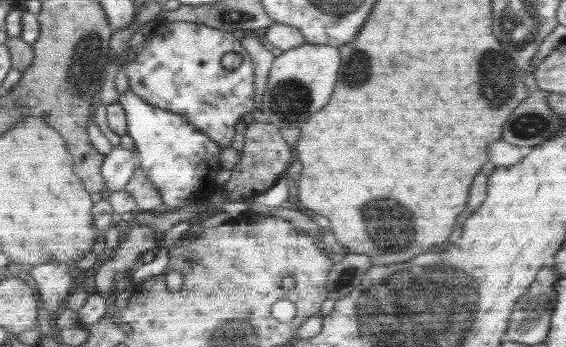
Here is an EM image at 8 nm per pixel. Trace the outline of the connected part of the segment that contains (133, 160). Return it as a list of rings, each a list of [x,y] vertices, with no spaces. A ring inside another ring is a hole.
[[[121,145],[112,147],[105,155],[104,164],[100,168],[106,182],[106,190],[115,192],[123,190],[131,180],[135,169],[139,166],[139,158]]]

